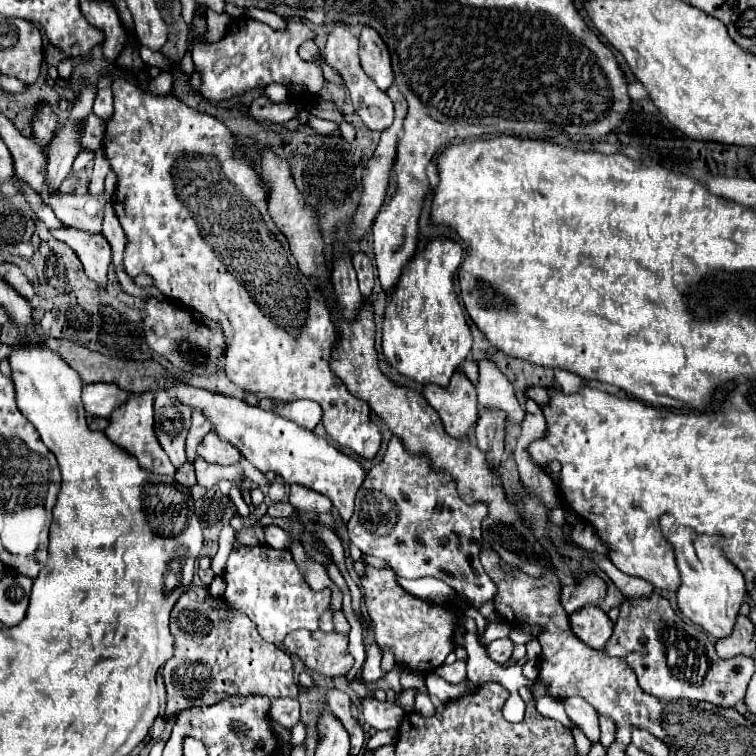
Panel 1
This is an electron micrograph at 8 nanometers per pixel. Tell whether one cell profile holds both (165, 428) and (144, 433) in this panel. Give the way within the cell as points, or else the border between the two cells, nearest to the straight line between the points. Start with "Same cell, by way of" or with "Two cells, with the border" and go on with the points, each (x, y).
Two cells, with the border (155, 393), (153, 409), (156, 436), (158, 437), (158, 440), (160, 441), (162, 448), (164, 448), (166, 454), (170, 457), (170, 460), (178, 467)

